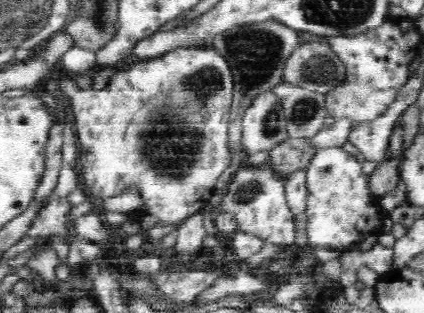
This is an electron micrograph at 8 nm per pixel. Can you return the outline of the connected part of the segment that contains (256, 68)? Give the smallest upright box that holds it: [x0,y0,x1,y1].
[210,17,300,154]

